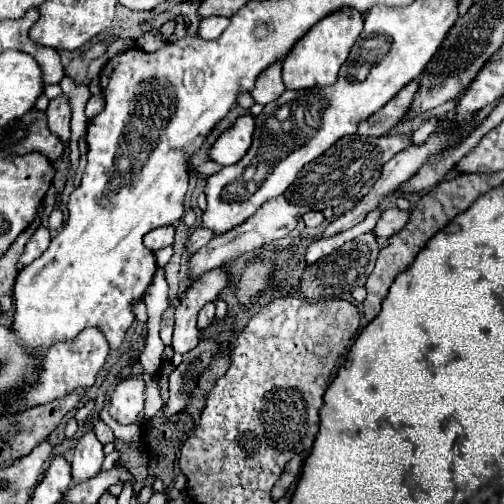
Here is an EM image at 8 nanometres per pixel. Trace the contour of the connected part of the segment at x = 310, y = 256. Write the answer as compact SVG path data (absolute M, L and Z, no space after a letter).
M372 210L372 212L366 216L366 220L362 220L362 222L356 224L354 228L350 228L350 230L346 230L346 232L340 232L340 234L336 234L336 236L330 236L330 238L316 238L316 240L312 240L312 242L308 244L308 248L306 248L306 262L308 262L308 264L314 264L316 260L320 260L320 258L332 254L332 252L334 252L336 248L340 248L342 244L346 244L346 242L358 238L360 234L372 230L374 224L376 224L376 220L378 220L378 216L380 216L380 210Z

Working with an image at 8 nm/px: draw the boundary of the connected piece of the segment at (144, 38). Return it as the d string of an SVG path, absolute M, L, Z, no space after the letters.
M146 32L146 34L142 34L142 36L136 40L136 46L142 48L142 50L146 50L146 52L154 52L154 50L158 50L158 48L162 46L162 42L160 42L152 32Z

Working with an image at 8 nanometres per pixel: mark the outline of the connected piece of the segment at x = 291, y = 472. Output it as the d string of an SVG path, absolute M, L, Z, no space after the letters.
M288 462L286 464L280 480L272 488L272 498L274 500L278 500L284 494L284 490L290 490L296 484L296 480L300 476L300 468L302 468L302 462Z

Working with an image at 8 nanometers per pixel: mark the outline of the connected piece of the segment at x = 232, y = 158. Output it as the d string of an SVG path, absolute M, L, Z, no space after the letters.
M250 114L240 116L228 130L224 130L216 138L214 146L208 152L210 160L220 166L236 164L246 154L252 142L252 132L254 132L254 118Z

